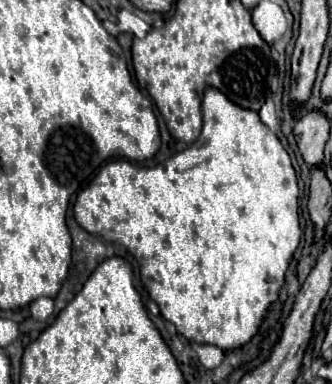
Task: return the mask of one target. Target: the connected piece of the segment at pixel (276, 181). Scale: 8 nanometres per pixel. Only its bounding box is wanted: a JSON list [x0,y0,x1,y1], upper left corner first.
[74,89,302,351]

